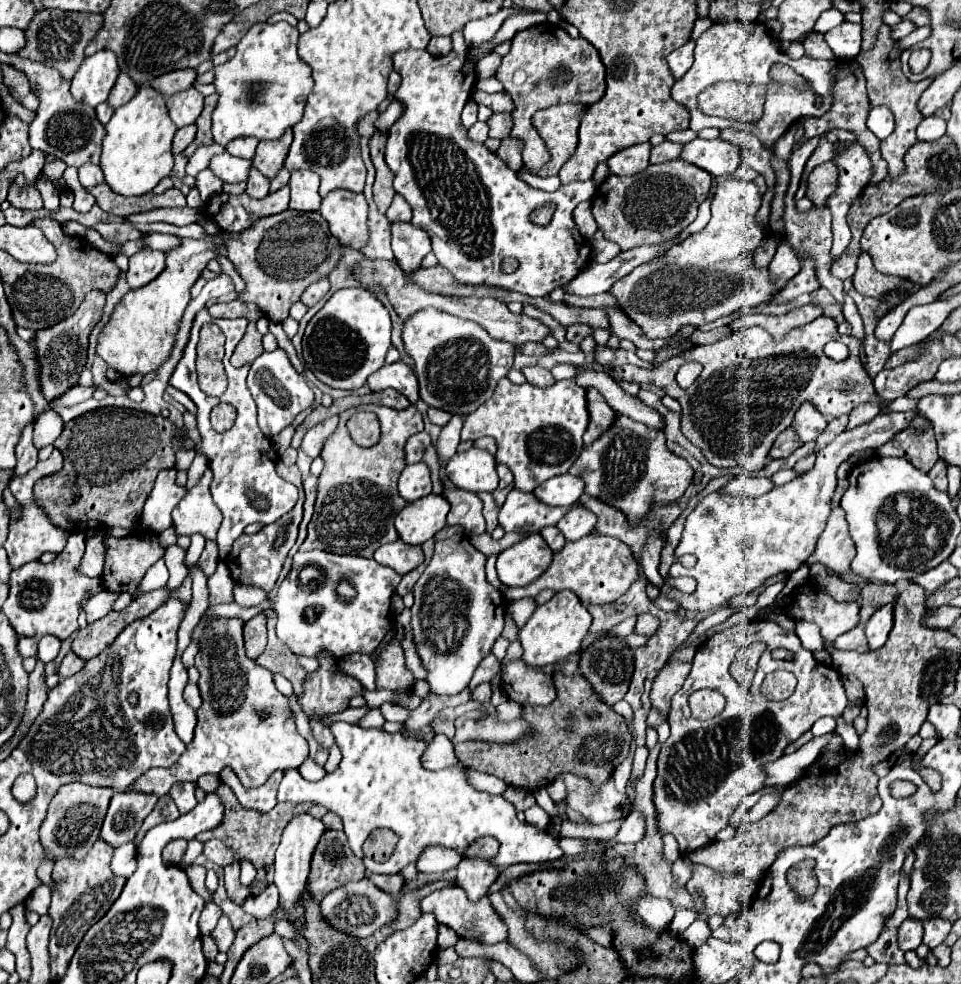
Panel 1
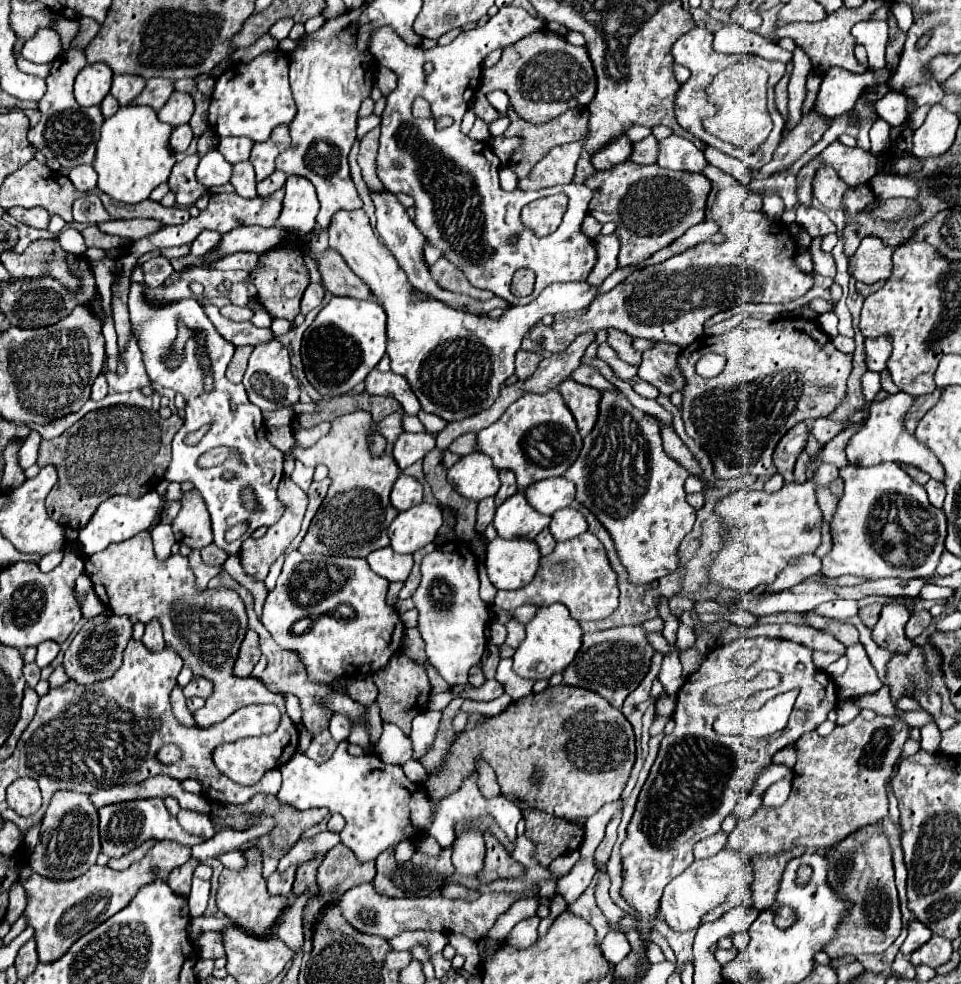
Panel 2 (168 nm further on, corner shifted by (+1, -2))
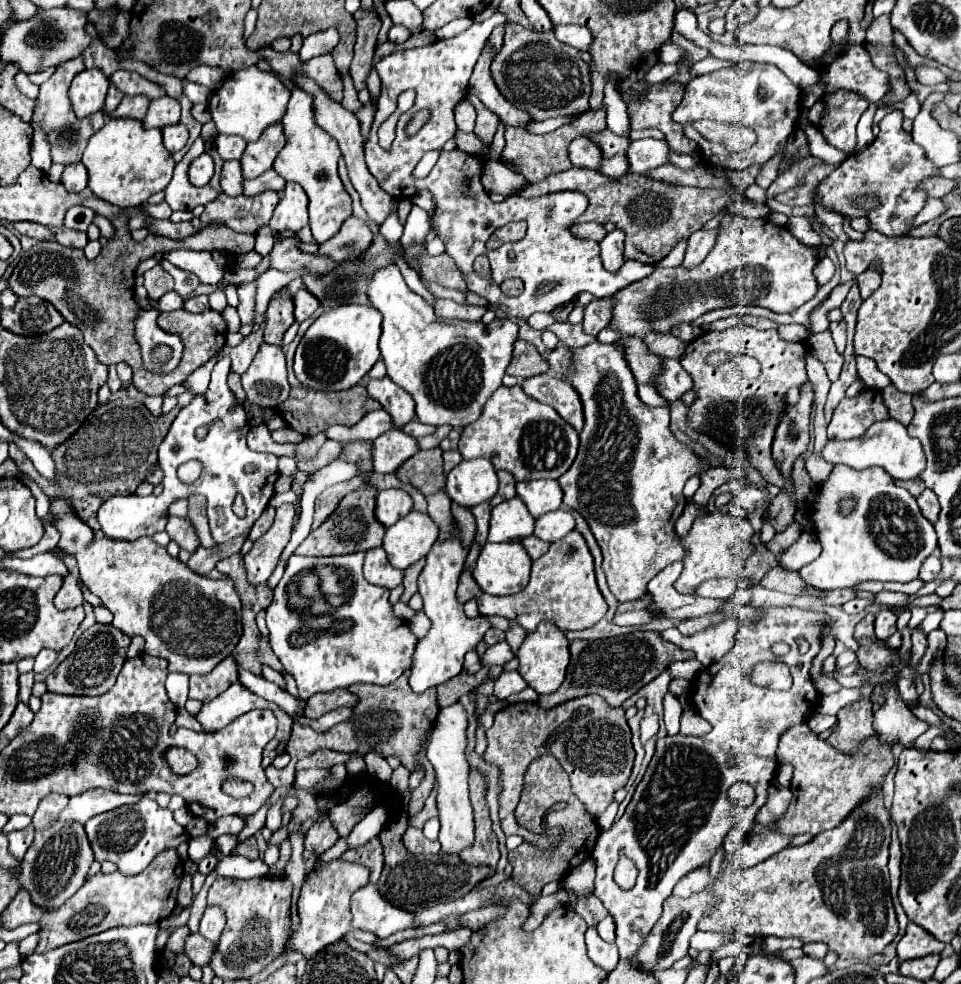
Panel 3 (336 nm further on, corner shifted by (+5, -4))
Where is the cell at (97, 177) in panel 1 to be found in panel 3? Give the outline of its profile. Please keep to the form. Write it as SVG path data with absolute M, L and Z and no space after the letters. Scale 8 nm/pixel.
M72 163L64 169L62 173L62 185L68 189L68 191L82 191L86 185L88 185L88 173L86 173L86 167L82 163Z

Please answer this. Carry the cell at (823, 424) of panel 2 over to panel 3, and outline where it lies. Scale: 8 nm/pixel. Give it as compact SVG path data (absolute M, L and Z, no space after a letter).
M864 389L864 391L860 391L860 395L852 397L852 399L844 397L838 403L838 407L834 409L832 421L828 423L828 439L858 439L868 431L868 427L872 423L884 421L888 417L890 415L888 415L888 409L886 409L886 405L882 401L880 389Z

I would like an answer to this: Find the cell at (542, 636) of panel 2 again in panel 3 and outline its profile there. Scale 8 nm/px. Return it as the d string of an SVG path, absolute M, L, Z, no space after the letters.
M540 623L536 627L534 633L526 635L522 647L518 649L516 657L520 659L520 667L518 673L524 677L524 681L528 683L528 687L532 687L538 695L550 695L554 691L558 691L558 687L564 681L566 675L566 667L570 663L570 651L568 651L568 639L566 635L554 627L552 623Z

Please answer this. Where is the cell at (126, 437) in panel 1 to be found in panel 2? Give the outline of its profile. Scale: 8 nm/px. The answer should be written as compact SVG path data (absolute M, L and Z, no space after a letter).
M118 405L92 411L68 427L60 437L42 441L38 465L52 463L58 467L58 483L46 497L50 517L62 527L82 529L106 497L140 497L146 491L156 489L170 465L170 445L180 427L182 419L178 415L162 419L154 409Z

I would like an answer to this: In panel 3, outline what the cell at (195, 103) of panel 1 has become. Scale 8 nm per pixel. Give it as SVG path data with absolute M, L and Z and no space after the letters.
M158 97L150 101L148 113L142 119L144 129L152 129L152 127L166 127L166 125L174 125L174 121L180 121L180 103L172 97Z

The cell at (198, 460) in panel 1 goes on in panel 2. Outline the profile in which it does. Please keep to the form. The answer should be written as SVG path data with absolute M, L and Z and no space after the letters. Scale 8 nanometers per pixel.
M174 501L167 503L165 509L163 508L162 514L161 514L161 521L163 523L171 524L174 517L178 514L179 510L181 508L181 502Z

